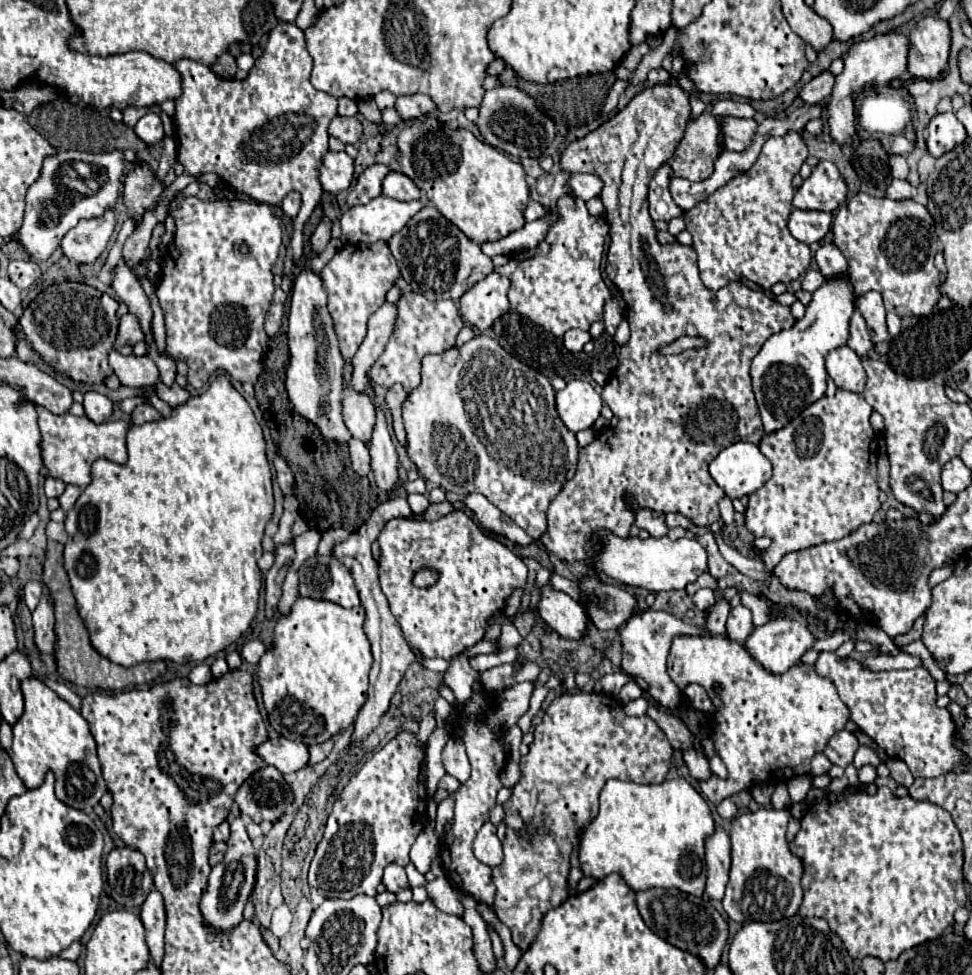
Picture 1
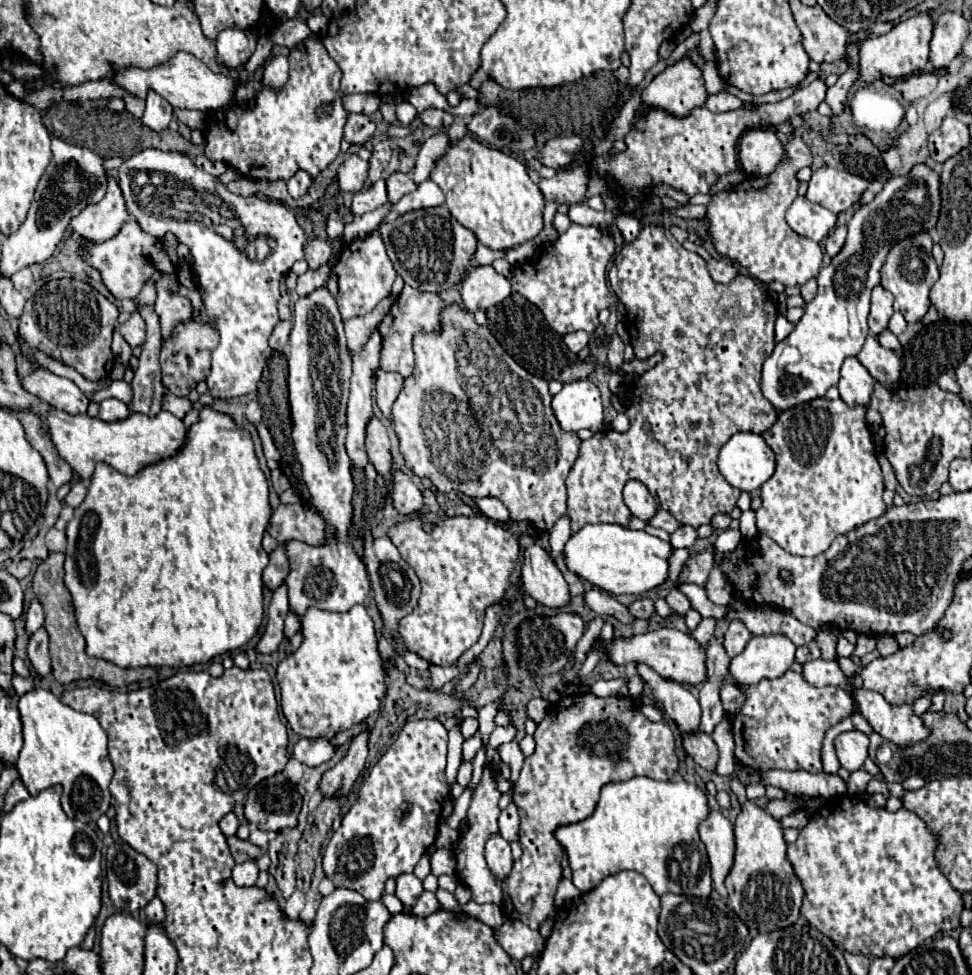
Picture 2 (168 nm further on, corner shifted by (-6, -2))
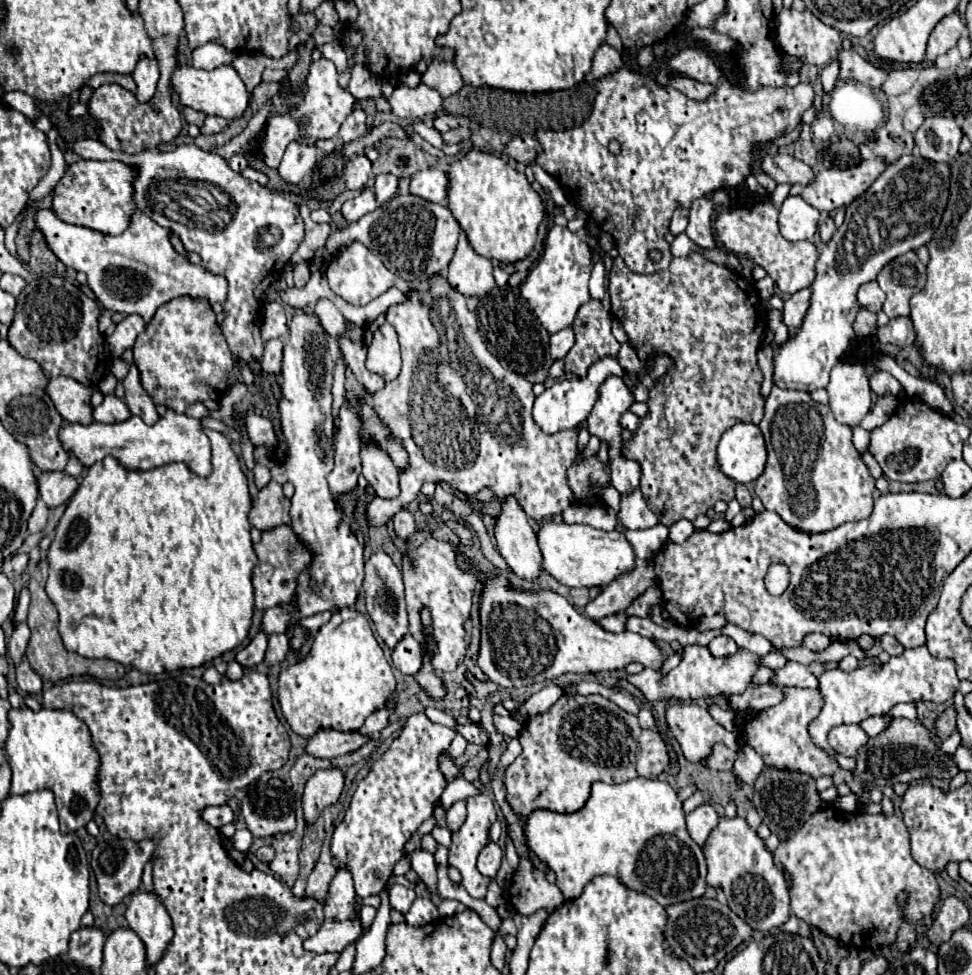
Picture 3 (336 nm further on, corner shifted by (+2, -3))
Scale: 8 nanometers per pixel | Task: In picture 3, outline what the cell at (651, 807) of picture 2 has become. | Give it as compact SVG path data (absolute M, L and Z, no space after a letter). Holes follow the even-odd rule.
M644 777L618 785L596 781L590 799L576 813L556 813L548 809L532 811L524 821L524 837L528 849L556 873L556 885L566 899L576 899L582 889L600 875L612 875L624 887L644 893L664 907L702 897L706 891L706 863L702 849L692 841L686 829L682 801L666 781Z

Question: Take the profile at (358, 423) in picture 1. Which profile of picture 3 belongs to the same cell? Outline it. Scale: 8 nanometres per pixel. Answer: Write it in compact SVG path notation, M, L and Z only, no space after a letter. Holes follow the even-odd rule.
M374 443L362 445L362 475L366 481L374 487L376 495L382 499L394 499L400 495L400 485L398 485L398 469L394 467L392 459L376 447Z

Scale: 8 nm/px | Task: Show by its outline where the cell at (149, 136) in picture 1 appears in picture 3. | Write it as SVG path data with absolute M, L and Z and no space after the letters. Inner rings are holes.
M142 55L134 73L132 73L136 85L138 85L138 91L136 91L136 99L140 99L140 103L146 103L148 99L152 99L154 91L156 91L156 83L158 83L158 77L160 77L160 71L158 71L158 61L154 57L146 57Z

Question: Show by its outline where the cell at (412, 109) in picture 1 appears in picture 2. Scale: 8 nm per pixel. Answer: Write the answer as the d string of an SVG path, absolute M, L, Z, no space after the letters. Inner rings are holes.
M426 108L424 112L420 112L420 114L418 114L418 118L422 120L422 124L424 124L424 126L438 128L438 130L448 128L448 126L450 126L450 122L452 122L452 116L450 116L448 112L438 110L438 108Z

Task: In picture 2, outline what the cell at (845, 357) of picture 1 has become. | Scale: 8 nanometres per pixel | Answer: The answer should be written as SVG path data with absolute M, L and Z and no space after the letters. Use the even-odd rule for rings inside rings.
M850 356L844 360L842 370L840 370L840 382L838 382L838 390L840 390L840 398L848 404L848 406L868 406L870 402L870 394L872 394L872 386L874 386L874 378L870 376L870 372L858 362L858 358Z

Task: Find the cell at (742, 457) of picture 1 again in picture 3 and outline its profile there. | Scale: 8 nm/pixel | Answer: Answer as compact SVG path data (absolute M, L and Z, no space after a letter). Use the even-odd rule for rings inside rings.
M754 423L730 427L720 439L718 463L724 475L736 483L754 481L766 465L766 445L760 427Z

